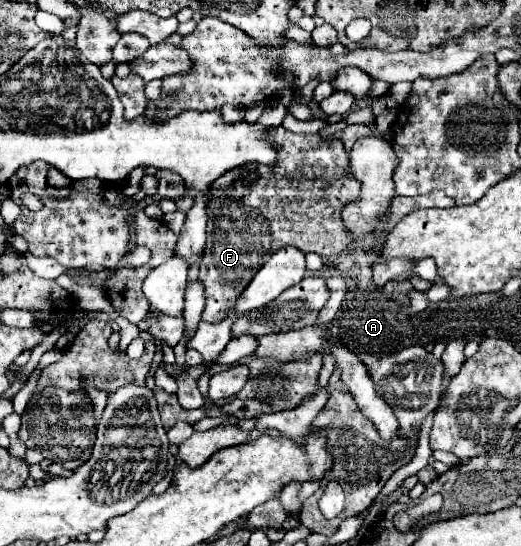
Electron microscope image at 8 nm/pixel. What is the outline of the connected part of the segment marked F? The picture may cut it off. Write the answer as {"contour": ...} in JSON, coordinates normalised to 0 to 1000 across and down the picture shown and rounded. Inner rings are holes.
{"contour":[[[543,233],[516,240],[516,255],[539,266],[539,291],[532,306],[455,306],[409,335],[413,357],[401,357],[397,372],[397,452],[382,500],[382,515],[393,529],[393,570],[386,581],[393,592],[420,592],[436,584],[432,577],[440,577],[451,562],[451,551],[470,533],[486,504],[539,452],[566,449],[585,463],[605,460],[628,485],[635,485],[674,449],[670,427],[655,405],[655,386],[658,375],[689,361],[689,332],[666,317],[670,291],[658,262],[639,255],[616,262],[612,247],[570,247]]]}

